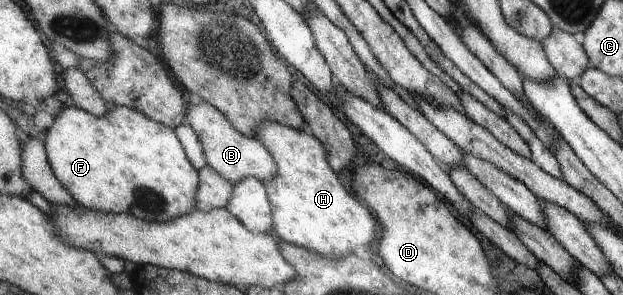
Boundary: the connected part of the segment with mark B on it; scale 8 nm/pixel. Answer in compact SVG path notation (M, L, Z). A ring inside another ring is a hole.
M203 100L191 101L184 123L189 123L200 138L208 165L232 184L238 183L245 177L255 177L265 182L276 176L278 166L268 147L259 139L237 131L231 120L211 103Z

